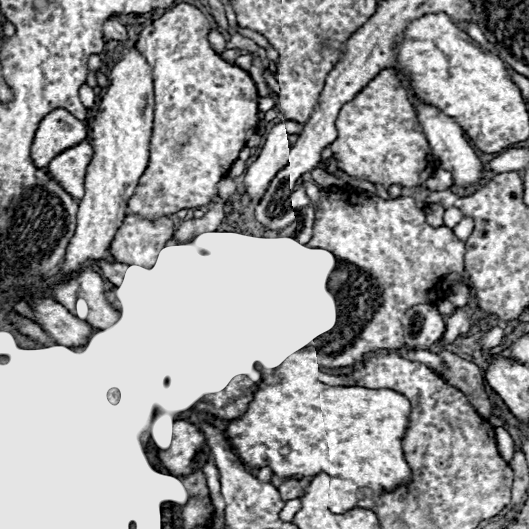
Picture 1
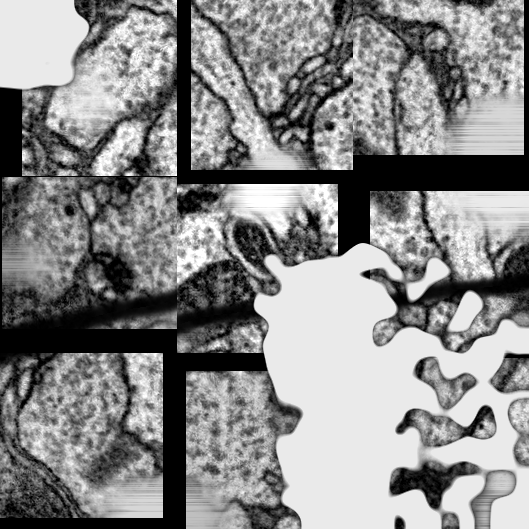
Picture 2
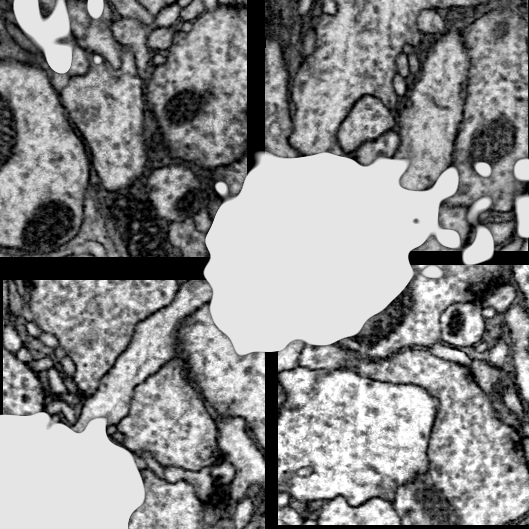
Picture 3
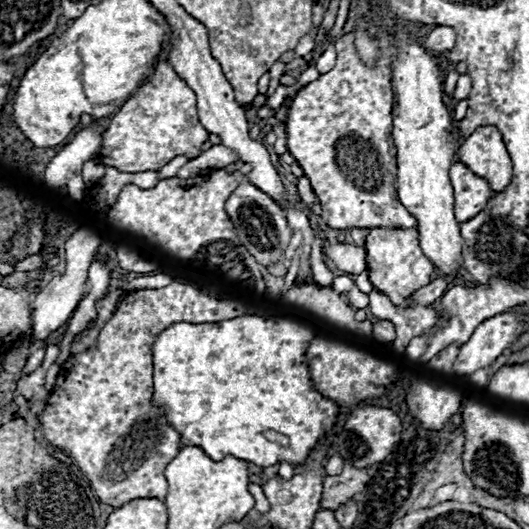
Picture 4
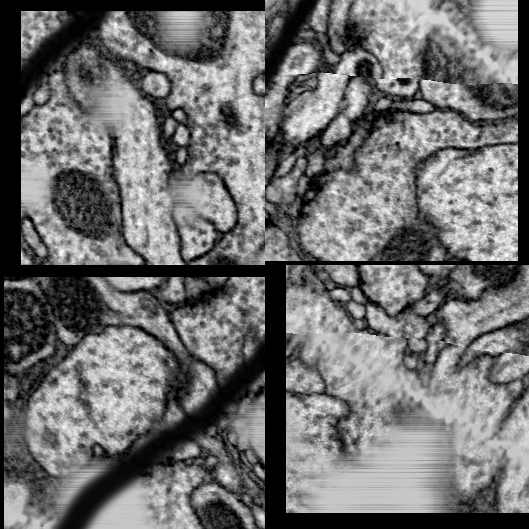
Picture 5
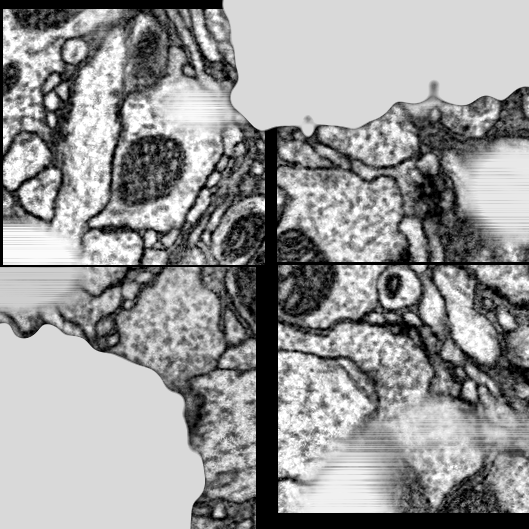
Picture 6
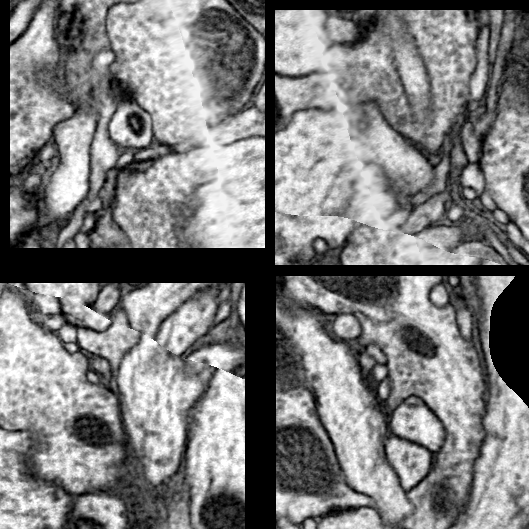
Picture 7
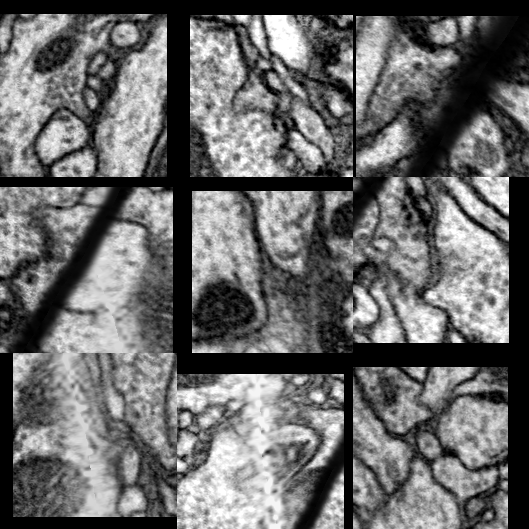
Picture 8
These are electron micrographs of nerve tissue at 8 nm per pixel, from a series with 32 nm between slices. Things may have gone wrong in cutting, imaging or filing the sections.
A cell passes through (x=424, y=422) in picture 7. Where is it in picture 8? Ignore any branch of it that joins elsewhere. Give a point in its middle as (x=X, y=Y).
(x=64, y=132)

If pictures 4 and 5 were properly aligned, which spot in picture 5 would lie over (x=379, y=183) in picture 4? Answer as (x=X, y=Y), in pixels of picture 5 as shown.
(x=103, y=225)

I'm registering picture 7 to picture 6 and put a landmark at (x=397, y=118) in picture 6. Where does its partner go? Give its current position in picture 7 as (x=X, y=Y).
(x=358, y=239)

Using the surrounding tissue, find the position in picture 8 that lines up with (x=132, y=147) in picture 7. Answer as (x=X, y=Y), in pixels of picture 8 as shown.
(x=353, y=328)

